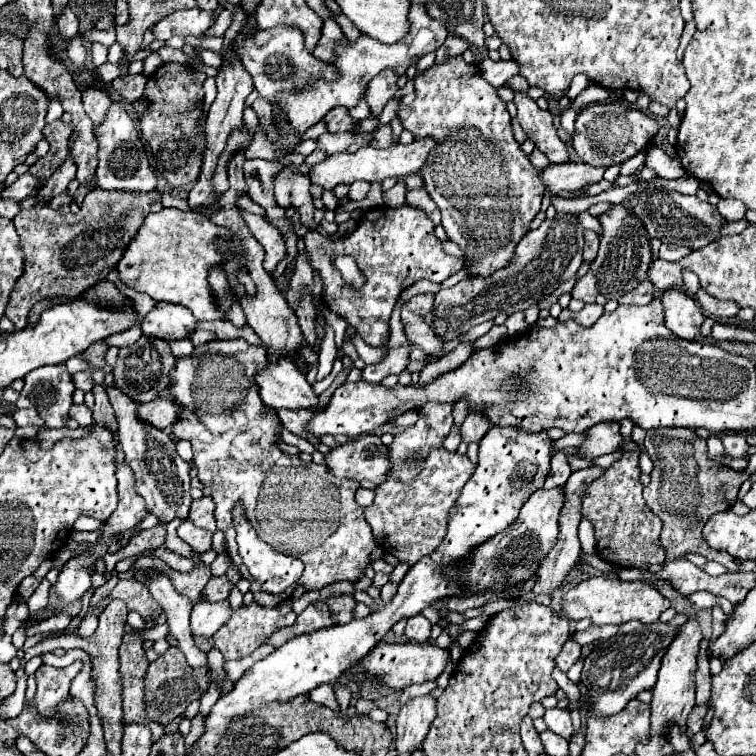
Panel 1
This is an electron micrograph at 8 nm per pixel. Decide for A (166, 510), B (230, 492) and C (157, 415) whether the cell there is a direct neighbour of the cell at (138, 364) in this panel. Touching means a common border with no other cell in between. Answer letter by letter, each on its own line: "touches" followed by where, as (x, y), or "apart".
A: touches (126, 394)
B: touches (170, 372)
C: touches (148, 401)

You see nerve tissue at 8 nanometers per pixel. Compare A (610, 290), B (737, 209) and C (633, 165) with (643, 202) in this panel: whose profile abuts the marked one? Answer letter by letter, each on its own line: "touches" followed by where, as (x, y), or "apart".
A: touches (637, 218)
B: touches (720, 214)
C: apart

